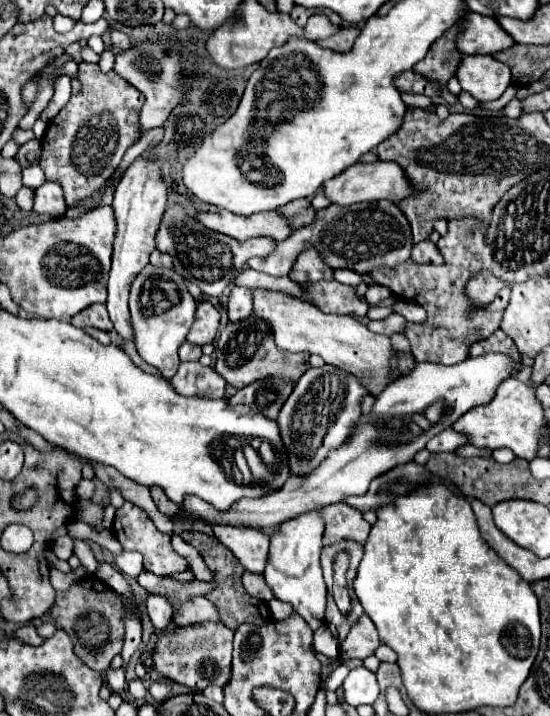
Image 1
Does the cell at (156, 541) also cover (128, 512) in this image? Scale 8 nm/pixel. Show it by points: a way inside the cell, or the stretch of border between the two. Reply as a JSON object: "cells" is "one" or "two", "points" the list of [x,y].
{"cells":"one","points":[[140,529]]}

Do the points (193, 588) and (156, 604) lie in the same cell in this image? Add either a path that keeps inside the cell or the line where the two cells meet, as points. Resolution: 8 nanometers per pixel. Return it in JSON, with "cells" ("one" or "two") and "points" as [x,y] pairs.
{"cells":"two","points":[[146,593],[155,592],[167,596],[170,599],[170,602],[173,606]]}

